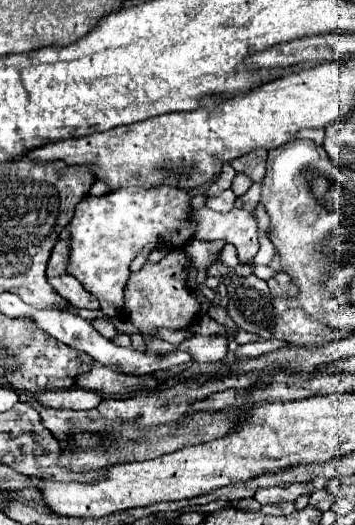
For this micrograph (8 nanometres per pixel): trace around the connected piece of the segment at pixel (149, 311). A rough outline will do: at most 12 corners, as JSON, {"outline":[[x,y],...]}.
{"outline":[[170,251],[125,285],[139,331],[187,329],[201,307],[187,287],[190,257]]}

